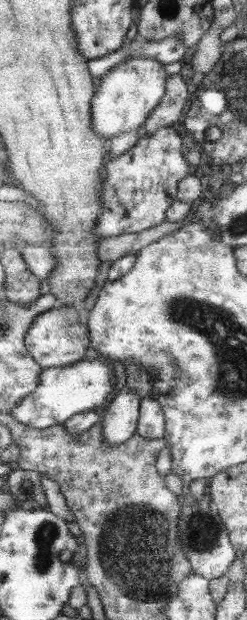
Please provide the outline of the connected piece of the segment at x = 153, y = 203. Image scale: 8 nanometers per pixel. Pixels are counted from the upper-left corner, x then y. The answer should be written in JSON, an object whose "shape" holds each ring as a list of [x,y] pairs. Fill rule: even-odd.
{"shape":[[[158,129],[156,133],[143,135],[132,149],[111,159],[103,167],[104,189],[95,225],[95,232],[100,238],[140,233],[167,220],[168,209],[179,200],[180,183],[190,176],[184,147],[184,137],[177,136],[173,129]]]}

